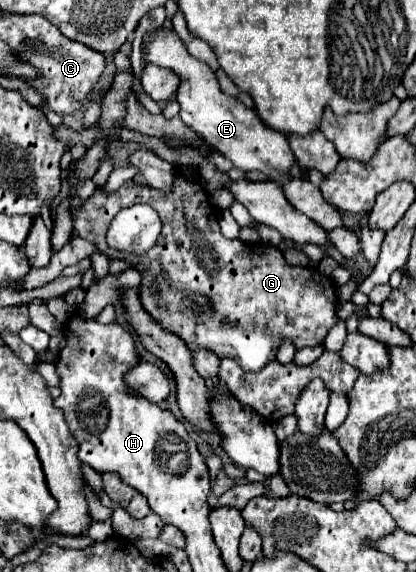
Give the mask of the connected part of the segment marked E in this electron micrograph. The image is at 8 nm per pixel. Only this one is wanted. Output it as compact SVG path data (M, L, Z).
M160 28L154 34L156 38L152 40L152 44L146 46L146 62L166 66L182 78L178 86L178 94L176 94L182 122L188 128L192 128L196 134L200 134L210 148L224 154L236 168L244 172L250 172L250 170L264 172L278 186L284 186L284 182L290 182L292 178L290 168L294 164L294 154L290 150L286 134L264 126L254 110L246 108L236 98L226 96L218 88L218 80L214 72L206 64L198 62L196 58L188 54L186 46L176 36L176 32L166 32Z

